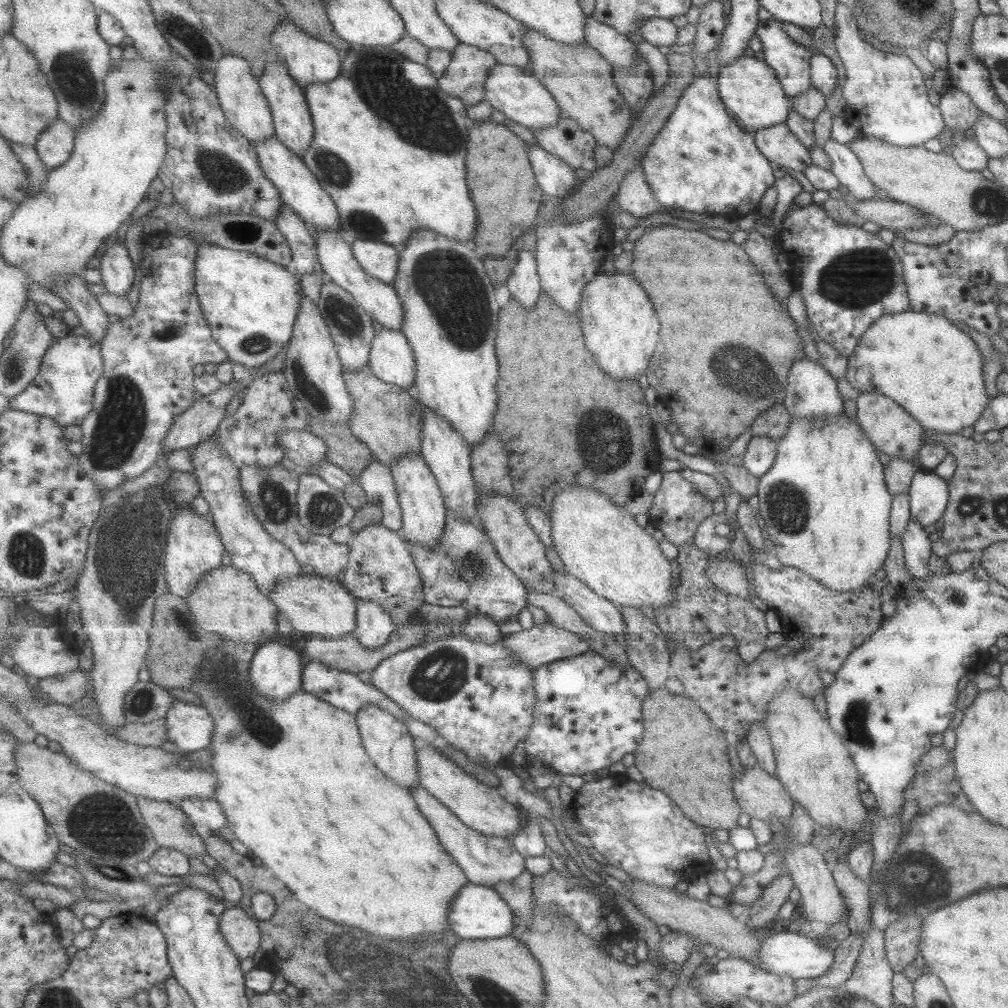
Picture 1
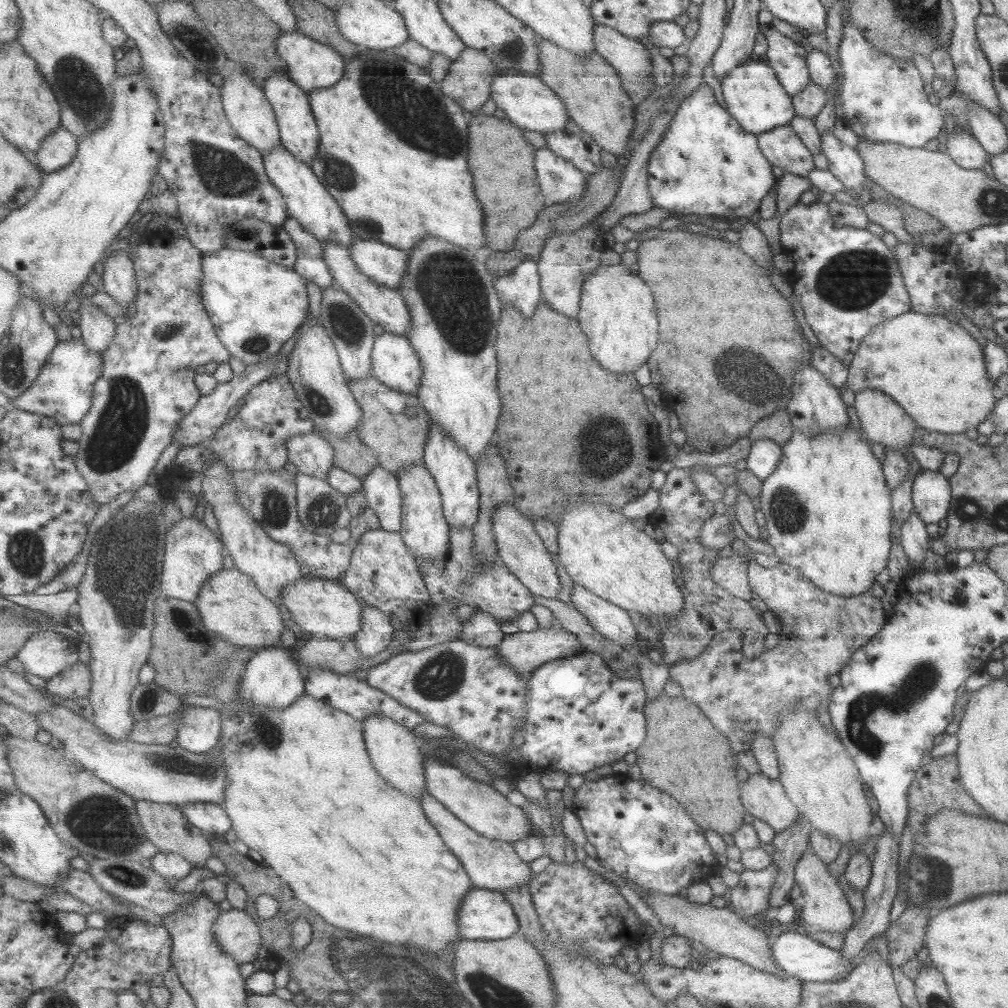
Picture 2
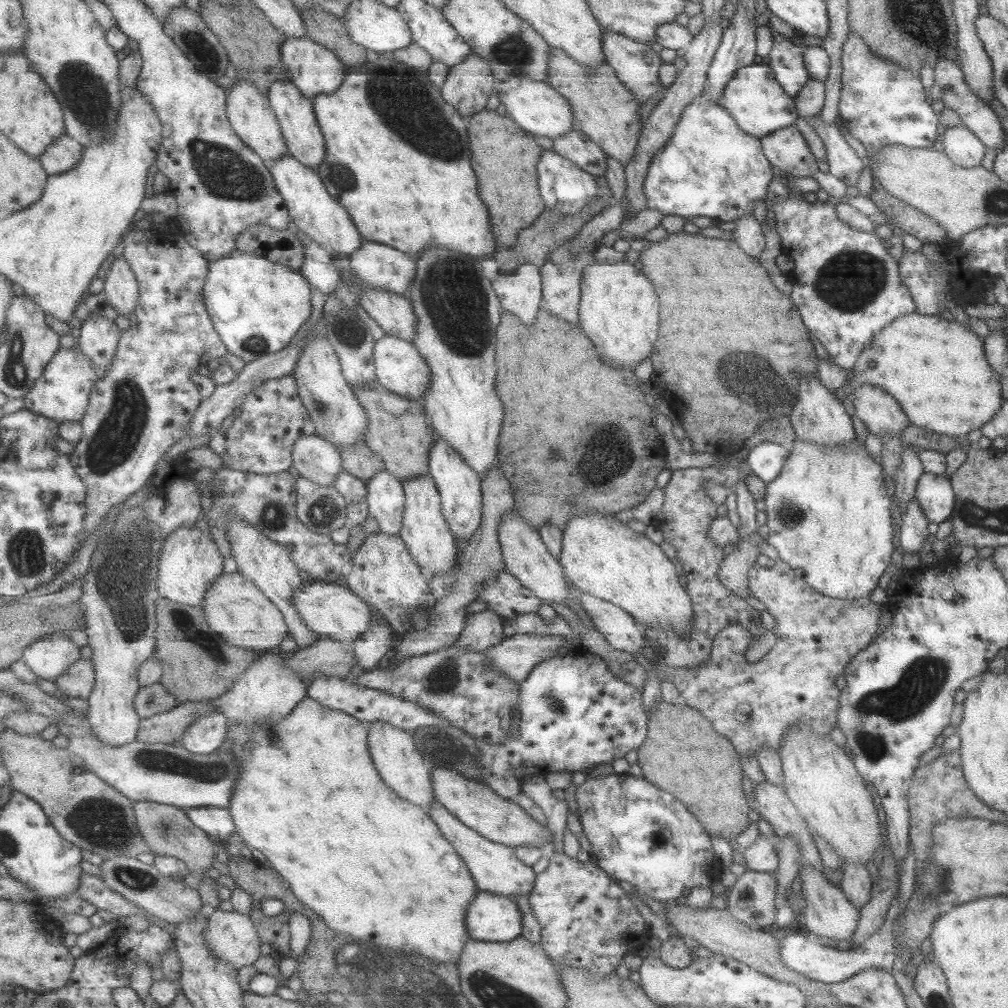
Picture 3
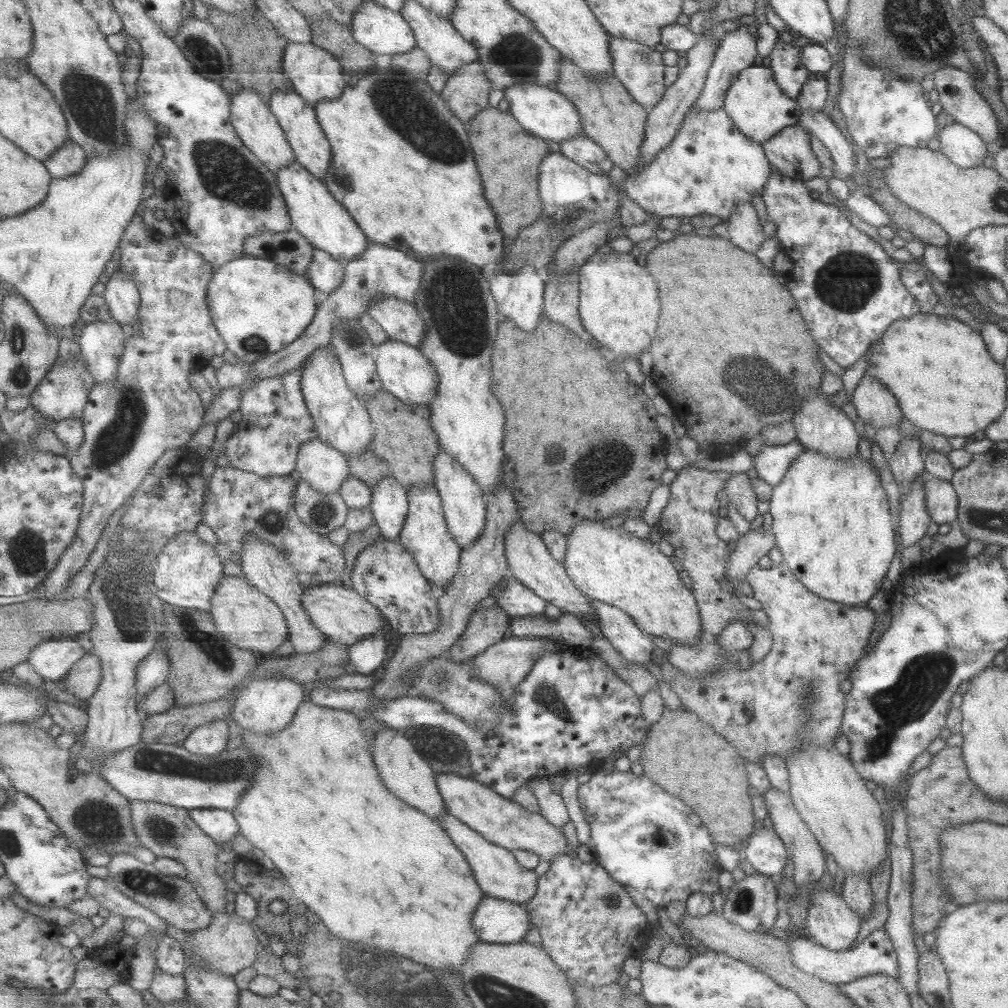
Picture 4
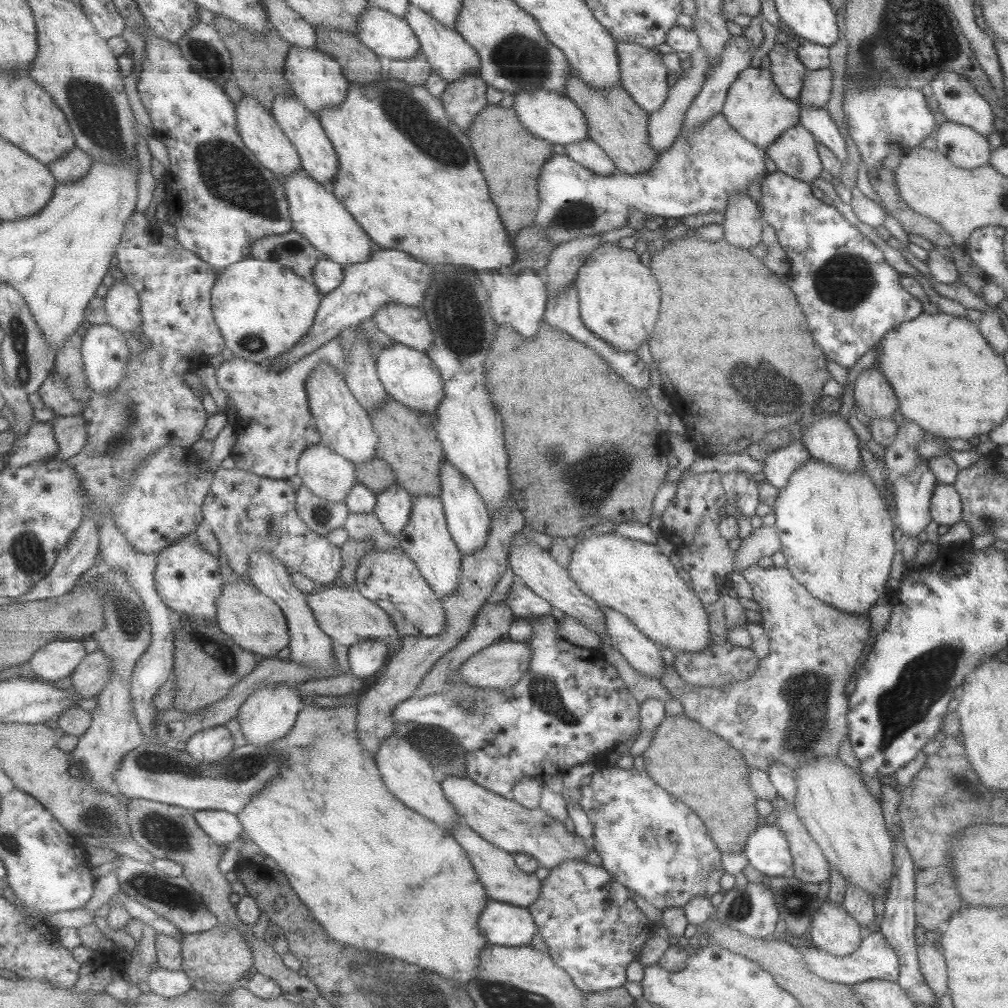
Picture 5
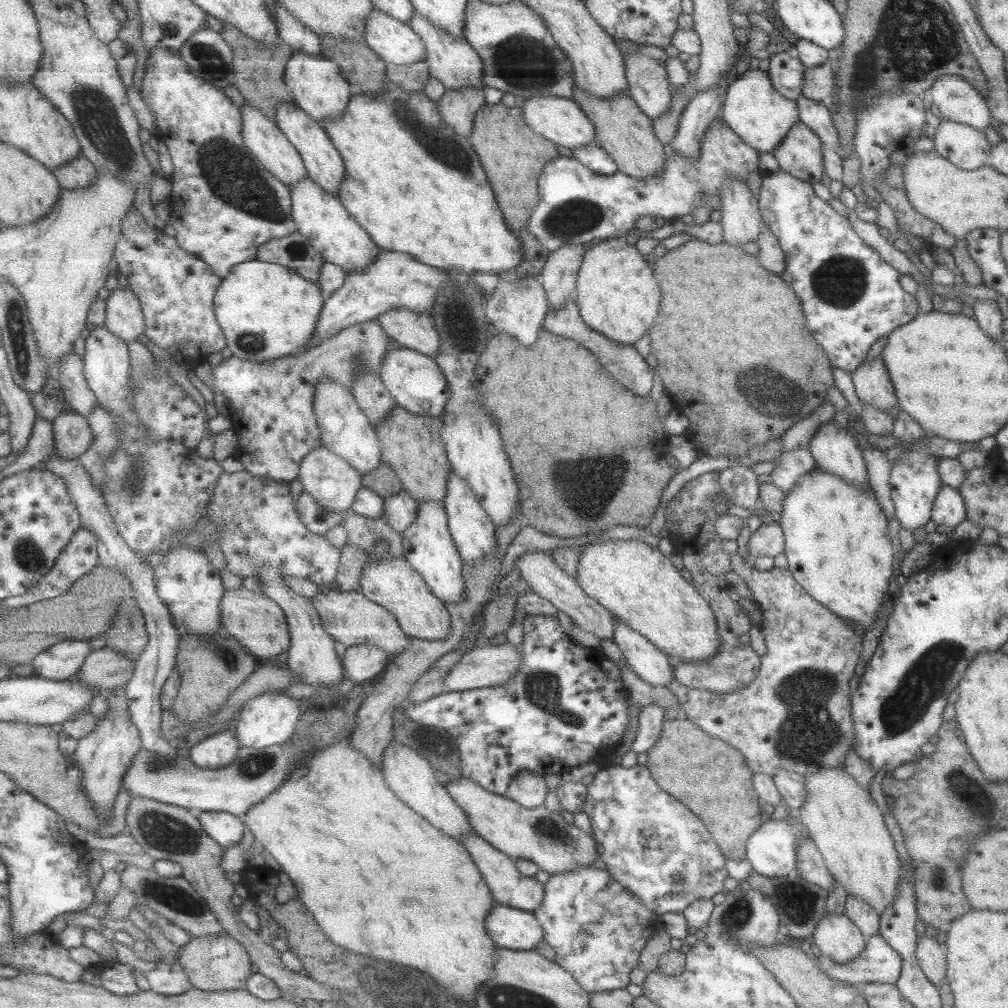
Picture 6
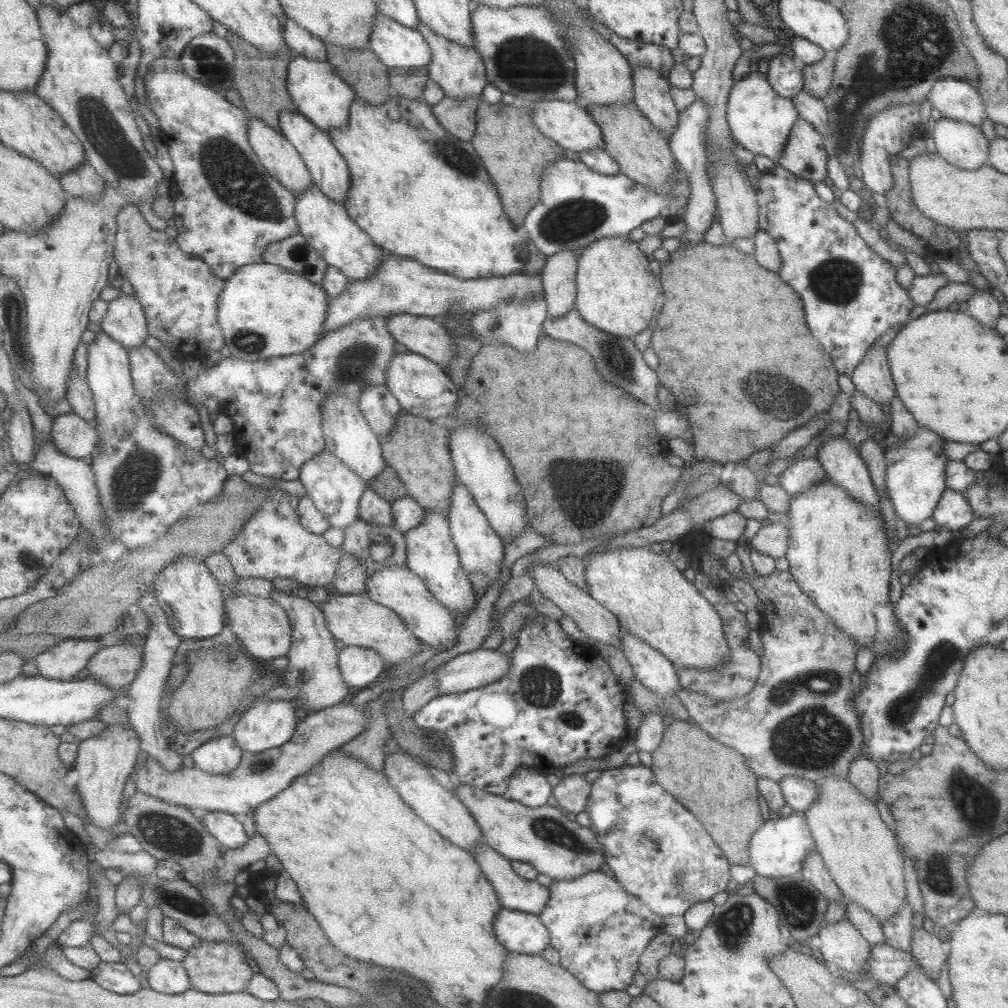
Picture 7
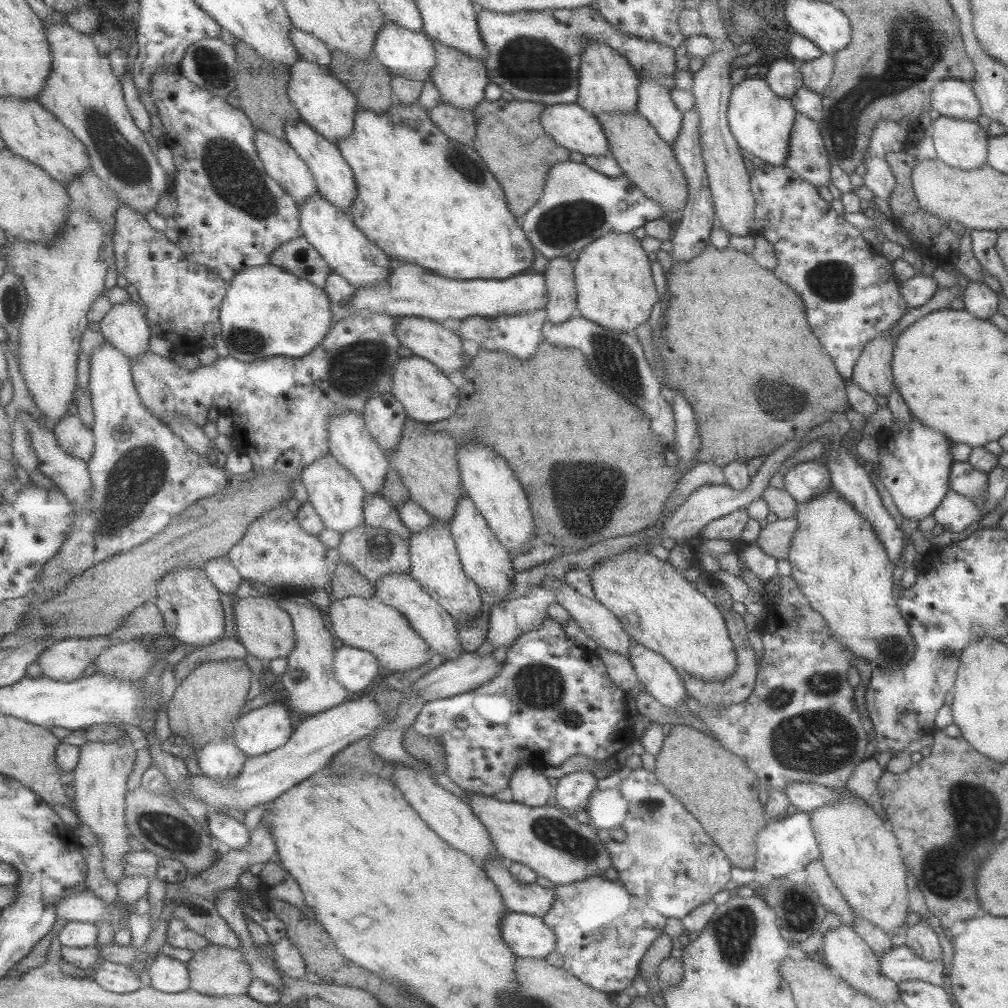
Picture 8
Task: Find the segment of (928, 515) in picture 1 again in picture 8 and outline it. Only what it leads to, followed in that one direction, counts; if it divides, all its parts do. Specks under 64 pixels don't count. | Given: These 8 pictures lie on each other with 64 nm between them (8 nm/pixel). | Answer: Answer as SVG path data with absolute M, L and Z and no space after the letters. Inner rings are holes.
M949 489L946 495L943 496L939 506L932 512L932 515L936 523L941 524L945 531L961 532L967 531L968 526L976 522L983 514L981 509L968 496L957 494Z

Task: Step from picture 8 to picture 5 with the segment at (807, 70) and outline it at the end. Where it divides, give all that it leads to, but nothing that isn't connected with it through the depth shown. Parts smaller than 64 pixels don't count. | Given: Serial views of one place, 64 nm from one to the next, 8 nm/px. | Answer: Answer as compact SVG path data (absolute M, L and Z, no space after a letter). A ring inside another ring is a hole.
M828 67L805 73L797 101L801 107L821 108L826 105L831 90L831 72Z

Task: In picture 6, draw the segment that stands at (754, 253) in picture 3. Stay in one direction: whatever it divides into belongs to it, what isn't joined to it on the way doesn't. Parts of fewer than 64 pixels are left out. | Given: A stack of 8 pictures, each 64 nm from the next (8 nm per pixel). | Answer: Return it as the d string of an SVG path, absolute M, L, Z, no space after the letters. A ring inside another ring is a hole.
M725 179L720 192L720 225L723 241L730 246L743 248L757 240L762 227L758 200L749 191L745 181Z

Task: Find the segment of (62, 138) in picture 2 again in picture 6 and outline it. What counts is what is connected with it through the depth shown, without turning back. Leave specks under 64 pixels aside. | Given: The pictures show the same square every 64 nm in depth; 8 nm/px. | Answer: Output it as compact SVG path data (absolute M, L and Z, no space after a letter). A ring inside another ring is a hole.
M79 153L79 156L72 161L54 171L62 188L75 190L88 189L93 186L97 182L98 170L91 159L83 153Z

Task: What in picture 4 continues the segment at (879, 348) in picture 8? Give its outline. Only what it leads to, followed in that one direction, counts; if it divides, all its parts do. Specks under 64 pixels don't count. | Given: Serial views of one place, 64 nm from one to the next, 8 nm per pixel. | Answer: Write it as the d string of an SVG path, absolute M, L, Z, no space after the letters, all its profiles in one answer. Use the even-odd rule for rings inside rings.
M863 375L852 393L852 404L856 410L856 416L863 423L870 424L874 430L882 426L897 426L904 418L895 397L872 376Z

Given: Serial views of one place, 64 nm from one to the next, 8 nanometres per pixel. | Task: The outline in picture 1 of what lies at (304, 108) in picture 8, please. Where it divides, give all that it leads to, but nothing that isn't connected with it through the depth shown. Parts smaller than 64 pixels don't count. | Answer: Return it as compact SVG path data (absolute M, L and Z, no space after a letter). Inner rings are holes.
M281 20L275 29L272 41L288 64L290 73L303 88L314 82L334 81L341 74L343 52L330 42L325 42L323 39L315 38L315 35L308 34L293 21Z

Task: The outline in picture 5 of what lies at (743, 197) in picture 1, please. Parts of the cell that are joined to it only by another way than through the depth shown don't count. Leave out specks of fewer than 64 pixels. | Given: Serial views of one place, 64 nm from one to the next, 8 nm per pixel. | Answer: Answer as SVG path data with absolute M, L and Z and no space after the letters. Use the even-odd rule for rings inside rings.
M715 114L703 124L699 124L691 134L677 136L671 147L659 152L653 166L641 174L625 174L616 172L611 175L597 175L582 167L580 162L569 155L553 155L545 164L540 179L537 180L538 192L542 205L535 227L539 227L555 246L577 240L587 235L599 235L614 228L626 226L628 208L635 208L645 214L663 218L678 218L689 214L707 214L707 212L726 211L727 201L736 192L747 192L751 182L761 184L768 174L765 169L765 152L745 138L741 138L723 118L723 114Z

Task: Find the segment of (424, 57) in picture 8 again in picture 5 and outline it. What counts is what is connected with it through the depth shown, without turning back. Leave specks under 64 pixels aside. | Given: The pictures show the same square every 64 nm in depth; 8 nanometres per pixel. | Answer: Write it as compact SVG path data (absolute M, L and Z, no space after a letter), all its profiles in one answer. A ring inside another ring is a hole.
M379 7L366 8L357 35L363 44L389 60L411 58L422 52L421 41L407 19Z

